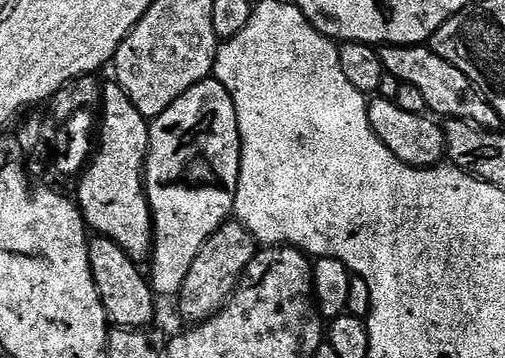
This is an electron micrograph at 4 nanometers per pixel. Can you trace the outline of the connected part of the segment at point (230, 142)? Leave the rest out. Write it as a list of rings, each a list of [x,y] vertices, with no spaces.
[[[214,77],[203,79],[198,85],[194,85],[190,89],[186,89],[186,93],[182,93],[182,97],[178,97],[178,101],[174,101],[174,105],[170,105],[170,109],[166,109],[166,113],[162,113],[157,119],[151,120],[148,124],[148,156],[144,162],[144,191],[148,195],[148,204],[152,210],[152,253],[150,256],[150,264],[152,263],[152,275],[150,271],[150,282],[153,291],[157,296],[172,295],[179,296],[182,289],[182,281],[186,281],[186,273],[190,273],[190,269],[194,265],[194,257],[198,257],[198,249],[202,249],[202,245],[206,245],[209,239],[223,223],[229,222],[233,218],[236,210],[236,190],[238,189],[238,177],[240,176],[240,130],[238,129],[238,113],[234,109],[234,101],[230,97],[230,93],[226,89],[226,85],[222,85]]]

